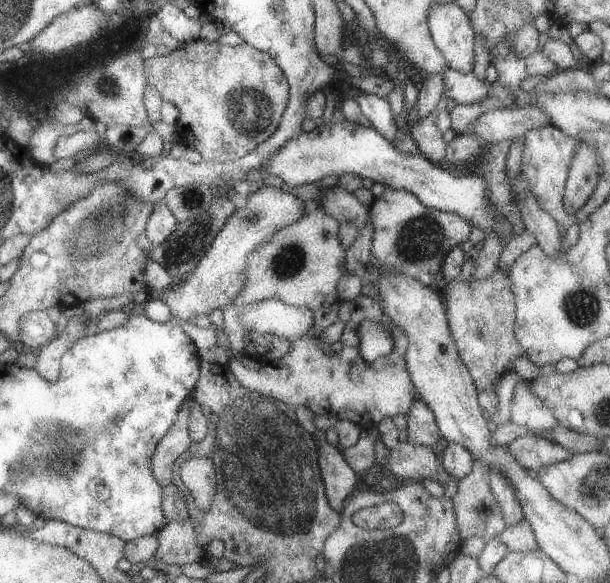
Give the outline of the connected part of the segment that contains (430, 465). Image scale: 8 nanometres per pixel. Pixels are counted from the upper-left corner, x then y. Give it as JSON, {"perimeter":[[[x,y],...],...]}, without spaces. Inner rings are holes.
{"perimeter":[[[398,442],[390,450],[390,457],[385,466],[402,479],[436,479],[444,489],[452,479],[451,475],[442,467],[442,462],[434,454],[431,446],[417,446],[406,442]]]}

